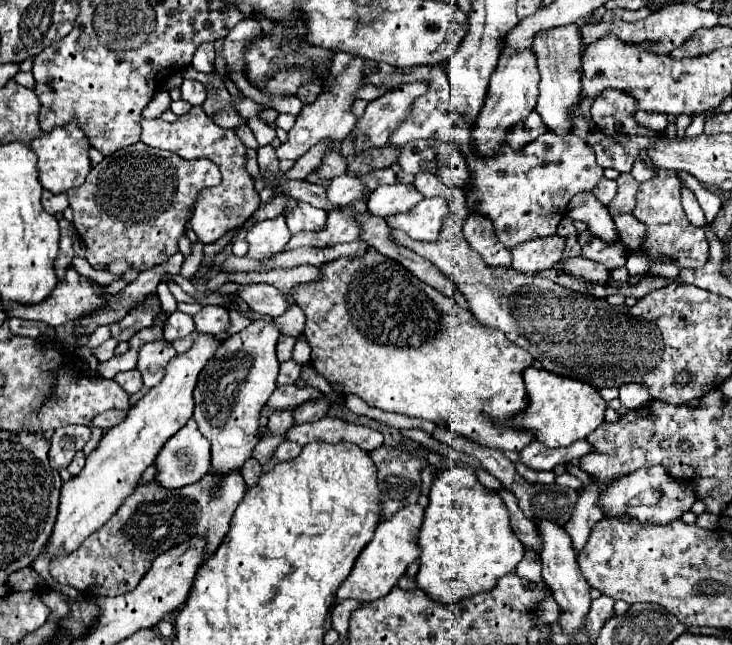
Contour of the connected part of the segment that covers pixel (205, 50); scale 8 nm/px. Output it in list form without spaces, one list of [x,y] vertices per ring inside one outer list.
[[[200,44],[196,54],[194,54],[194,60],[192,60],[192,66],[198,70],[198,72],[214,72],[214,44]]]

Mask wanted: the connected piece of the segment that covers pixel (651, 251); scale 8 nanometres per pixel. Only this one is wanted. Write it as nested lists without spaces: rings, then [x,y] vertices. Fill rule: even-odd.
[[[644,158],[644,162],[656,172],[656,176],[638,186],[636,208],[632,210],[632,216],[646,226],[646,234],[640,244],[642,254],[650,260],[650,266],[660,262],[660,258],[668,258],[674,260],[678,268],[702,268],[708,260],[708,240],[704,230],[692,226],[682,210],[678,176],[672,176],[672,170],[656,170],[648,158]]]

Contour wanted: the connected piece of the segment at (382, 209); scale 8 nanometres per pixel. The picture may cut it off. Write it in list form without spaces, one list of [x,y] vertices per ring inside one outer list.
[[[396,182],[394,186],[378,186],[368,198],[368,210],[374,216],[392,216],[398,212],[412,210],[424,196],[416,192],[412,184]]]

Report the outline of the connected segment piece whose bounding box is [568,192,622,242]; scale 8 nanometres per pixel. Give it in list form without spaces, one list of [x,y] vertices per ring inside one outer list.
[[[592,192],[576,194],[568,204],[568,216],[588,224],[588,230],[604,242],[622,242],[608,208],[592,196]]]

